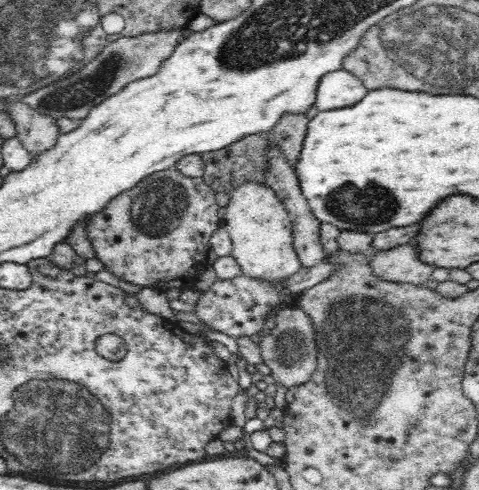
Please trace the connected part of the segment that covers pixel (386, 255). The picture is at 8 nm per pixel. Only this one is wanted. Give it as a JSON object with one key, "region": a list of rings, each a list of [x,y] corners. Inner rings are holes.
{"region":[[[416,244],[396,245],[369,255],[375,276],[382,280],[425,286],[435,266],[420,260]]]}

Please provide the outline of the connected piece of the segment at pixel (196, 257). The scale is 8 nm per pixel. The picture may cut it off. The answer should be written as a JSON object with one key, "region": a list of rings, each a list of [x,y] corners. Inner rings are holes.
{"region":[[[172,168],[146,176],[134,188],[112,198],[103,210],[92,215],[87,229],[97,258],[110,273],[136,286],[172,287],[186,280],[194,280],[200,272],[198,268],[204,266],[206,253],[210,251],[211,236],[222,226],[218,216],[219,208],[214,191],[204,182],[203,177],[190,178]]]}

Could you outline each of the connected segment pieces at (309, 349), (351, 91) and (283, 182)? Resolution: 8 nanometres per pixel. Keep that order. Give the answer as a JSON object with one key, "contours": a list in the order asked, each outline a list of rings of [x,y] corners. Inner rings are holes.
{"contours":[[[[295,305],[278,309],[275,312],[276,327],[261,338],[260,351],[264,363],[270,367],[274,380],[282,386],[295,388],[310,380],[317,367],[317,346],[314,340],[314,327],[310,317]]],[[[342,69],[322,77],[315,105],[320,112],[328,112],[332,108],[348,108],[358,104],[368,92],[360,78]]],[[[273,144],[270,146],[270,150],[267,153],[267,169],[265,170],[265,183],[276,191],[278,198],[284,203],[288,215],[290,215],[290,221],[292,221],[292,233],[293,233],[293,247],[297,252],[300,266],[306,268],[312,268],[318,263],[326,260],[326,254],[323,244],[321,243],[320,225],[321,222],[314,217],[308,201],[303,195],[299,178],[296,178],[296,172],[290,167],[290,163],[286,161],[286,157],[282,155],[279,148]]]]}

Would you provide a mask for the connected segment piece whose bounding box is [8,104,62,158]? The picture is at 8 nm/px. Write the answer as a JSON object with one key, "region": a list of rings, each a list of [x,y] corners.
{"region":[[[12,104],[8,113],[14,117],[17,140],[32,158],[56,146],[62,134],[56,119],[39,114],[26,104]]]}

